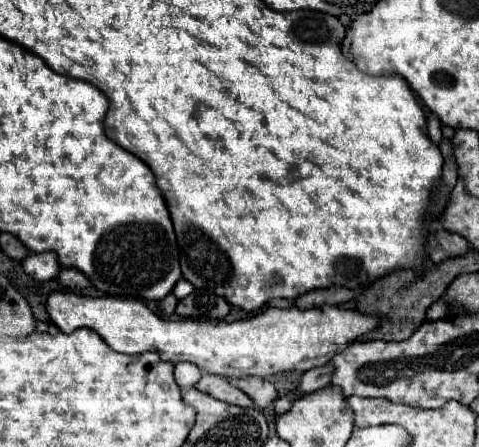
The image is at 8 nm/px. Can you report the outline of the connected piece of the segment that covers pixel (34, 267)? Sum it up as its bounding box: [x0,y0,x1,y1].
[22,251,60,281]

